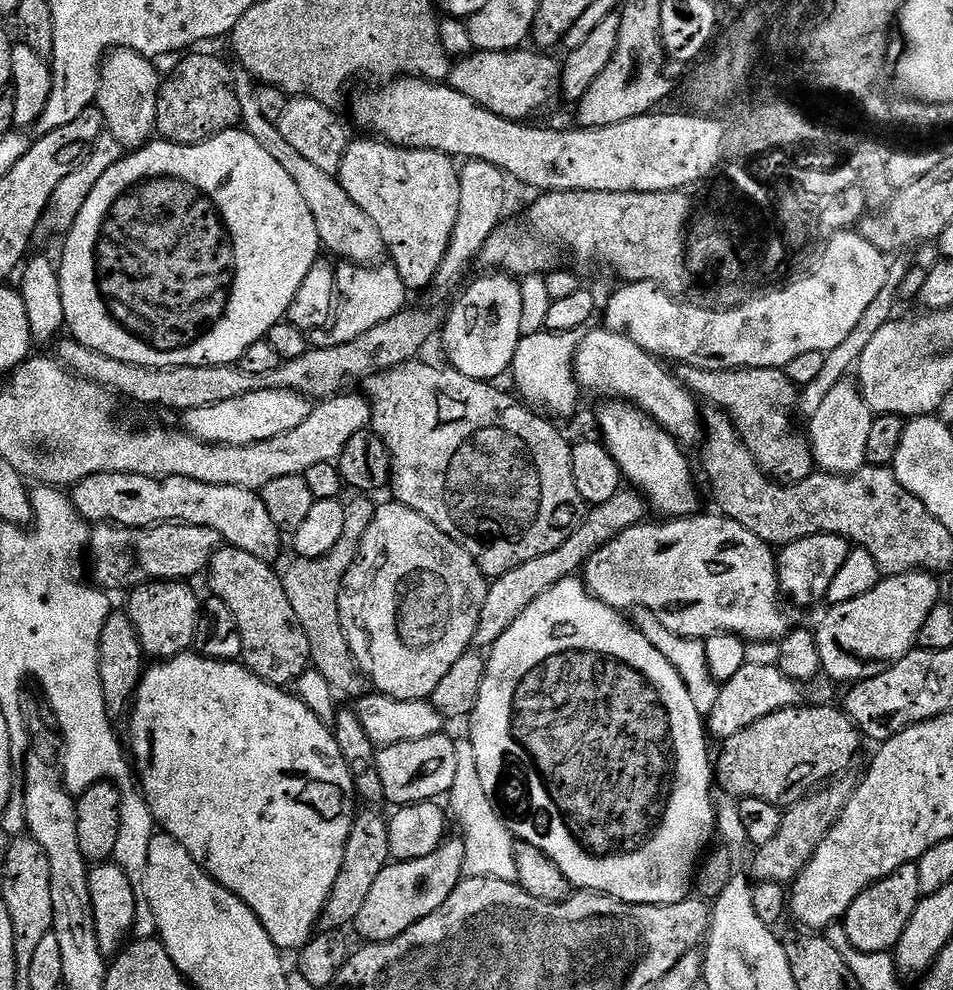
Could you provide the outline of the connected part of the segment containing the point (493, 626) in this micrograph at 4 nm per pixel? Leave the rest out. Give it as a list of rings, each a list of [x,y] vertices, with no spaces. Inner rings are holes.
[[[621,487],[614,498],[591,505],[585,511],[582,526],[578,526],[578,530],[574,530],[574,534],[570,534],[570,538],[566,538],[558,550],[550,550],[550,554],[542,554],[542,558],[530,558],[530,562],[522,562],[522,566],[495,577],[488,585],[486,602],[482,602],[482,614],[478,614],[478,628],[474,630],[473,645],[480,650],[491,649],[506,629],[520,617],[522,610],[534,602],[534,598],[546,594],[546,590],[550,590],[550,586],[560,580],[575,577],[594,552],[618,538],[627,528],[645,523],[647,516],[644,515],[649,515],[649,512],[649,505],[635,488]]]

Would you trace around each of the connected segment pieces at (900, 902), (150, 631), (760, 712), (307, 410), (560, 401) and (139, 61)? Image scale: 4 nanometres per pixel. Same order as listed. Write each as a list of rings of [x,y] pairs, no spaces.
[[[916,863],[903,864],[898,870],[894,870],[894,874],[862,890],[862,894],[858,894],[854,902],[850,902],[850,910],[846,910],[842,921],[846,938],[850,938],[850,946],[866,954],[892,952],[902,938],[902,930],[906,930],[906,925],[909,924],[920,898]]]
[[[149,580],[127,593],[126,613],[137,632],[145,657],[153,656],[151,659],[156,662],[169,660],[195,645],[202,600],[196,597],[192,586],[178,580]]]
[[[749,662],[738,670],[728,681],[720,684],[718,702],[714,702],[714,710],[706,717],[706,732],[709,737],[717,736],[720,742],[730,739],[738,730],[746,730],[750,722],[758,722],[758,718],[766,718],[766,714],[774,714],[778,710],[798,708],[804,705],[826,704],[833,698],[833,685],[828,682],[812,682],[807,686],[790,681],[775,663],[755,664]]]
[[[271,388],[235,396],[230,398],[230,402],[218,402],[218,406],[185,412],[182,416],[182,428],[189,436],[204,440],[207,444],[246,446],[256,444],[259,440],[278,438],[294,430],[294,426],[302,426],[302,422],[310,418],[312,409],[313,405],[307,396],[299,396],[285,388]]]
[[[540,331],[521,336],[510,369],[510,376],[516,379],[515,391],[525,392],[530,399],[537,400],[541,409],[549,408],[553,417],[574,415],[580,404],[580,396],[582,397],[582,389],[577,384],[576,373],[572,369],[580,338],[580,332]]]
[[[118,48],[105,59],[100,70],[100,85],[95,107],[99,108],[102,114],[107,135],[114,137],[125,150],[143,148],[153,139],[156,131],[156,107],[162,83],[162,72],[160,76],[159,70],[152,64],[155,63],[149,57],[138,54],[129,48]]]

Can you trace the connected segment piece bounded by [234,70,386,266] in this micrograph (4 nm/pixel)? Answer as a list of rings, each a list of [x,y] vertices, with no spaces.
[[[237,71],[234,87],[240,103],[243,131],[250,133],[269,152],[270,158],[276,159],[278,166],[282,166],[282,170],[286,170],[286,174],[294,178],[294,186],[298,186],[310,214],[314,214],[314,226],[318,226],[318,238],[323,251],[333,252],[334,255],[341,256],[341,261],[349,264],[375,266],[381,263],[385,259],[386,249],[382,234],[378,234],[378,226],[374,226],[374,218],[364,213],[354,202],[354,198],[350,198],[350,194],[342,190],[336,176],[326,174],[326,170],[318,170],[318,166],[313,166],[307,158],[302,158],[302,154],[298,154],[298,150],[294,150],[294,146],[290,146],[290,142],[282,138],[276,125],[271,124],[262,114],[256,97],[257,85],[249,72]]]

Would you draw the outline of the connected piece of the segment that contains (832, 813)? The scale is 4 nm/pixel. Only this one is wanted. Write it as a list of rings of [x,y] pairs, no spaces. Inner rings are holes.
[[[840,778],[813,791],[787,809],[780,817],[778,834],[770,838],[770,842],[761,844],[755,849],[756,857],[752,860],[751,879],[756,882],[778,882],[785,886],[791,885],[796,875],[806,866],[806,862],[810,862],[822,838],[826,838],[828,831],[838,822],[846,802],[852,796],[852,790],[853,785],[847,784],[844,778]]]

